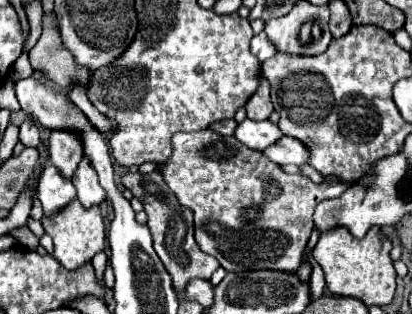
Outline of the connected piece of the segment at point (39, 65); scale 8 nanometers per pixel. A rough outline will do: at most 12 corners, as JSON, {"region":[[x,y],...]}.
{"region":[[55,16],[31,48],[33,70],[65,88],[87,86],[91,70],[65,50]]}

